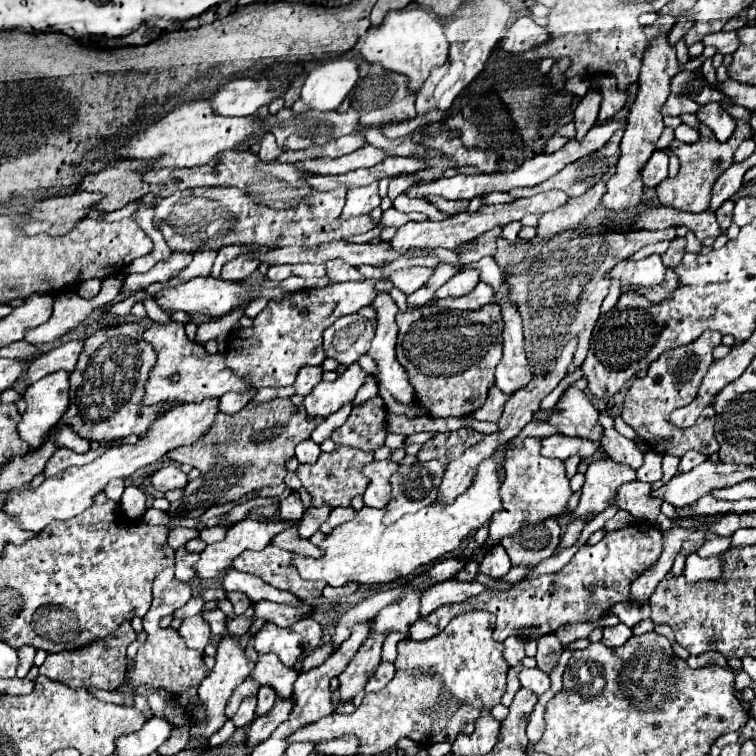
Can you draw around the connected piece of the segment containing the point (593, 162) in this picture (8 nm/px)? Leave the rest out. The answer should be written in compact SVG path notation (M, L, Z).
M619 129L609 143L597 151L595 155L583 157L581 161L569 163L565 169L561 169L557 175L549 177L547 181L543 181L541 185L535 187L527 187L527 189L515 189L511 191L515 197L531 197L537 195L541 191L549 191L549 189L561 189L565 191L569 197L579 197L583 195L587 189L591 189L609 167L617 165L619 159L619 141L623 137L623 129Z

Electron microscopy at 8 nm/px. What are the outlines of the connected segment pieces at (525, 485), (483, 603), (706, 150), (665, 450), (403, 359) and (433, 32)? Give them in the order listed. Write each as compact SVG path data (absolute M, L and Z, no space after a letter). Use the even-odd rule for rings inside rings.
M525 439L523 447L505 453L505 473L507 475L501 485L503 509L491 517L487 543L477 547L477 551L471 557L467 557L467 563L481 563L485 551L493 549L493 545L497 545L503 537L511 537L513 533L517 533L523 525L539 523L549 517L559 517L567 511L567 501L573 493L569 487L569 477L561 473L561 461L541 455L541 439Z
M633 523L625 529L607 533L597 545L583 545L573 559L553 575L541 575L535 581L521 581L507 591L485 591L465 603L455 605L455 615L467 609L485 609L495 613L495 641L505 641L519 627L537 627L539 635L557 631L567 623L597 621L601 613L615 603L629 601L629 585L663 551L663 531L653 523Z
M737 121L737 129L735 133L731 135L731 139L727 143L719 143L713 135L713 131L701 123L699 127L699 141L697 143L679 143L679 141L673 141L671 143L671 149L673 153L679 157L679 163L681 163L681 169L677 173L677 177L673 179L665 179L661 181L661 185L657 185L657 195L659 195L659 201L667 207L675 207L675 209L681 209L681 211L691 211L691 213L701 213L705 209L709 209L709 201L711 201L711 189L715 185L715 181L719 179L719 175L729 169L735 161L733 161L733 153L737 151L739 143L743 139L749 139L753 137L751 133L751 127L747 121Z
M705 331L697 341L691 341L689 345L673 349L669 353L663 353L657 359L657 363L653 363L647 369L647 377L635 379L633 385L629 387L629 391L625 395L625 405L623 405L623 421L627 425L631 425L641 435L641 439L647 441L647 445L653 451L657 451L661 455L677 455L677 457L683 457L691 449L701 451L707 457L711 453L719 451L719 443L715 441L715 435L713 435L715 413L713 413L711 405L703 409L697 423L689 429L677 429L677 427L669 425L669 419L667 419L667 415L673 409L685 407L697 397L699 385L701 385L705 373L709 371L709 365L713 363L713 349L719 343L721 343L721 333Z
M427 305L417 311L417 317L415 311L397 313L397 327L397 361L403 365L415 387L417 403L421 403L431 417L467 417L485 403L487 389L493 385L493 371L501 361L503 351L501 315L493 321L487 315L487 305L479 311L449 311L439 305Z
M425 7L389 11L379 27L369 27L361 39L361 55L369 63L381 63L383 69L405 75L409 79L409 91L417 93L435 67L445 65L449 55L449 43L443 35L439 17Z

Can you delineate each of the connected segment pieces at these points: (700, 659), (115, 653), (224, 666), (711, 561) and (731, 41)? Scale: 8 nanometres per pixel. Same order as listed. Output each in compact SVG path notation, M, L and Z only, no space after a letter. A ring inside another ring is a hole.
M707 651L707 653L701 653L701 655L691 655L687 659L687 663L691 667L709 667L709 665L717 665L717 667L729 667L727 665L727 659L717 653L717 651Z
M125 621L121 625L121 629L117 629L113 635L95 641L93 645L87 645L83 649L77 651L61 651L61 653L51 653L47 655L45 663L39 667L39 673L61 681L67 687L73 689L105 689L105 691L115 691L125 683L125 671L127 671L127 659L125 659L125 651L129 647L131 641L137 639L137 633L131 629L129 621Z
M249 609L245 615L241 617L229 617L227 619L227 629L229 629L229 635L225 635L221 641L219 641L219 647L217 647L217 657L215 657L215 667L211 671L209 677L205 677L199 685L199 699L203 703L203 711L205 711L205 717L203 719L193 719L191 721L191 735L189 735L189 743L185 749L191 749L191 751L199 751L199 749L207 749L207 741L209 741L209 735L217 733L227 717L225 717L225 705L229 701L229 695L233 693L233 689L237 685L241 685L245 681L245 677L249 677L249 673L253 671L255 663L251 663L245 655L243 655L243 649L237 645L237 637L247 633L249 627L251 627L251 615L253 615L253 609Z
M691 553L685 561L685 571L683 577L687 579L687 583L695 583L695 581L719 581L725 577L725 553L713 555L709 559L701 559L697 553Z
M719 31L719 33L713 33L713 35L707 35L703 39L703 45L715 45L719 53L727 55L727 53L735 53L737 47L739 47L739 37L737 37L737 31Z

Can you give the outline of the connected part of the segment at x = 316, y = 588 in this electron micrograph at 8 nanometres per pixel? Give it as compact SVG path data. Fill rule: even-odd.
M267 545L263 551L241 553L233 561L233 567L237 571L245 571L259 577L277 589L291 591L299 599L319 597L325 587L325 581L305 581L303 577L299 577L297 569L293 569L293 557L293 551Z

